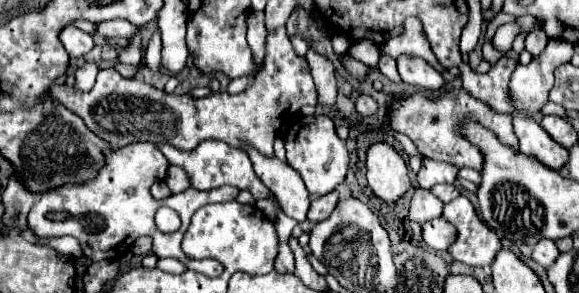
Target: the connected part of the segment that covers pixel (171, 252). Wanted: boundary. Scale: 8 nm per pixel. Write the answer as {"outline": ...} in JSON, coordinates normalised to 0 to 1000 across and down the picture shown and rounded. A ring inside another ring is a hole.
{"outline":[[[230,488],[209,509],[181,515],[185,522],[185,563],[174,577],[174,597],[164,618],[154,618],[147,631],[119,631],[119,638],[98,638],[92,652],[81,652],[78,666],[67,672],[67,686],[54,706],[50,727],[50,782],[67,809],[67,816],[85,816],[85,809],[109,809],[123,802],[140,829],[143,863],[157,891],[178,891],[178,884],[202,884],[209,863],[223,857],[230,823],[257,802],[264,816],[264,863],[275,881],[302,881],[313,898],[320,898],[330,925],[344,925],[361,945],[375,945],[385,925],[385,904],[371,884],[351,884],[337,891],[326,884],[316,850],[313,850],[313,816],[316,795],[326,775],[330,734],[347,713],[351,700],[361,693],[389,693],[389,686],[406,686],[413,666],[409,638],[375,638],[364,652],[344,652],[344,645],[323,645],[316,666],[295,666],[288,686],[268,686],[257,659],[257,638],[268,618],[285,611],[292,549],[268,509],[264,488]],[[288,700],[309,727],[316,747],[316,775],[302,795],[278,795],[268,775],[268,720]]]}

